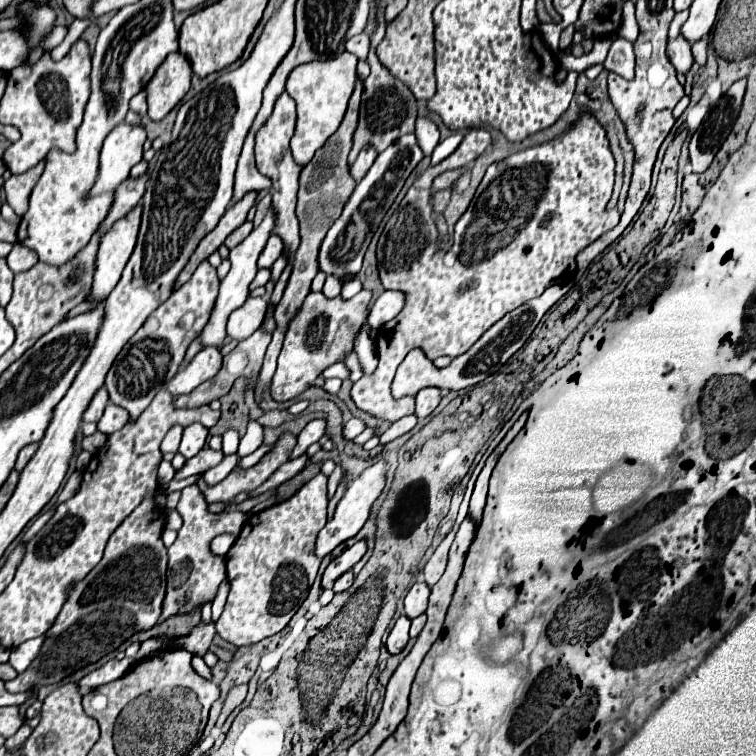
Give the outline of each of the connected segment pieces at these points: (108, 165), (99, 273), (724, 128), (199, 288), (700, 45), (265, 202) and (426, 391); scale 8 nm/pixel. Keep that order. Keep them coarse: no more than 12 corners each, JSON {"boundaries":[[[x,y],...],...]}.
{"boundaries":[[[115,126],[103,142],[91,198],[143,160],[143,126]],[[141,206],[101,238],[91,292],[103,302],[135,248]],[[745,78],[709,110],[689,142],[693,172],[709,168],[741,110]],[[203,260],[125,344],[107,374],[131,420],[177,374],[209,320]],[[707,36],[693,44],[693,56],[699,66],[707,62]],[[271,196],[257,200],[257,214],[253,224],[259,226],[271,208]],[[423,388],[415,414],[427,418],[441,402],[439,388]]]}

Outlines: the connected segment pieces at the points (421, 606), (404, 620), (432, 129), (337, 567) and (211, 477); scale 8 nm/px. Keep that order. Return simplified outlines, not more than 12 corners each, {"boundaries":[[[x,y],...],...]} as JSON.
{"boundaries":[[[415,582],[405,596],[405,614],[417,618],[427,610],[429,586]],[[405,614],[387,638],[387,650],[399,654],[409,640],[411,620]],[[419,118],[415,136],[425,156],[439,144],[437,126]],[[367,540],[355,542],[327,566],[323,588],[363,558]],[[237,454],[203,474],[207,486],[215,486],[233,470]]]}

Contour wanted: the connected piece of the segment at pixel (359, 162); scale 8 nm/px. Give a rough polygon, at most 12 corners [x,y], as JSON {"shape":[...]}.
{"shape":[[363,148],[351,166],[355,182],[369,172],[377,158],[373,148]]}

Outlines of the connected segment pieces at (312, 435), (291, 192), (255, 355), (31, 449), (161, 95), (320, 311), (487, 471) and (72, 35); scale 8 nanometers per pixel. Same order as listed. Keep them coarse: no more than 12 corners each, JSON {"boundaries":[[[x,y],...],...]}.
{"boundaries":[[[313,420],[297,436],[291,458],[305,454],[325,434],[327,422]],[[283,92],[255,136],[255,160],[273,180],[275,234],[287,262],[299,248],[301,166],[289,140],[295,102]],[[261,330],[241,340],[235,350],[247,352],[247,374],[259,372],[271,336]],[[27,444],[19,452],[15,468],[21,472],[37,450],[37,444]],[[179,52],[145,88],[149,118],[163,120],[187,94],[191,66]],[[373,292],[307,294],[269,388],[285,402],[353,352]],[[527,414],[515,422],[487,458],[473,490],[469,516],[481,524],[489,476],[499,456],[523,428]],[[77,18],[69,26],[53,56],[59,60],[61,54],[73,46],[73,42],[85,32],[91,18]]]}

